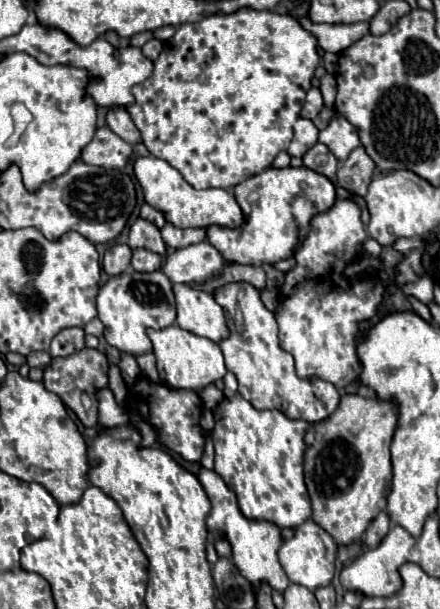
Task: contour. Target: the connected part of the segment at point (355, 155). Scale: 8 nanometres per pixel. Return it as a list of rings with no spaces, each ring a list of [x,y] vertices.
[[[357,147],[343,163],[339,163],[337,181],[341,187],[353,191],[353,195],[365,197],[373,173],[375,173],[375,163],[371,161],[371,157],[367,157],[363,147]]]

